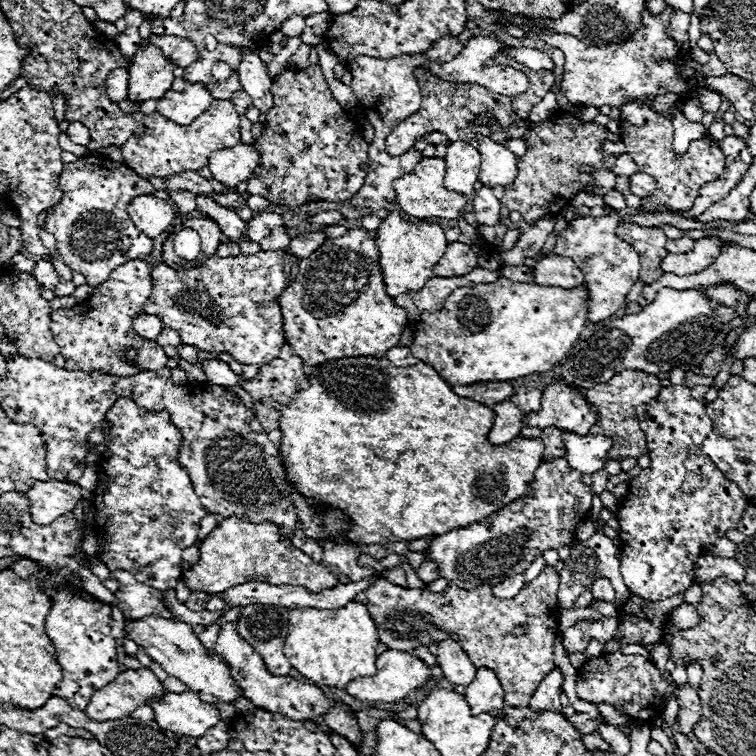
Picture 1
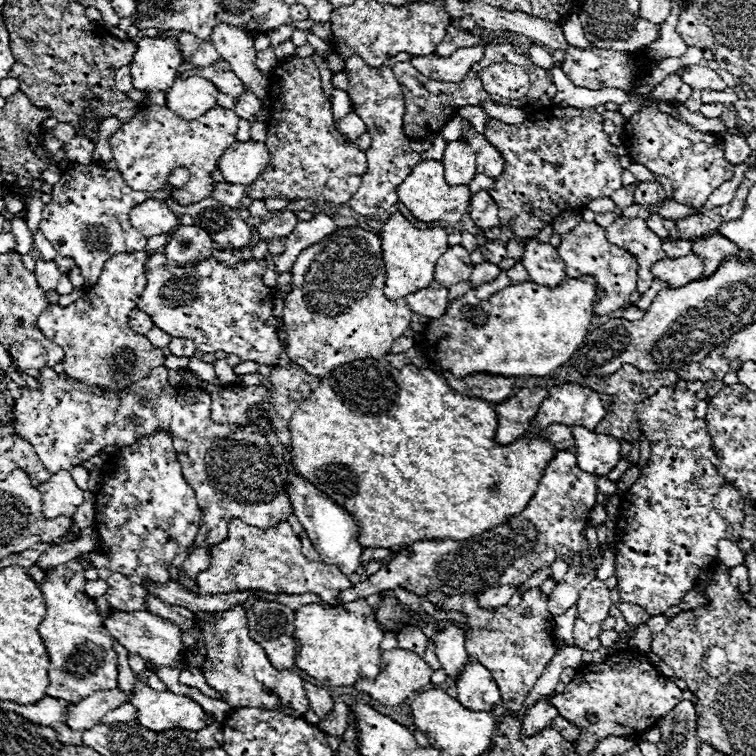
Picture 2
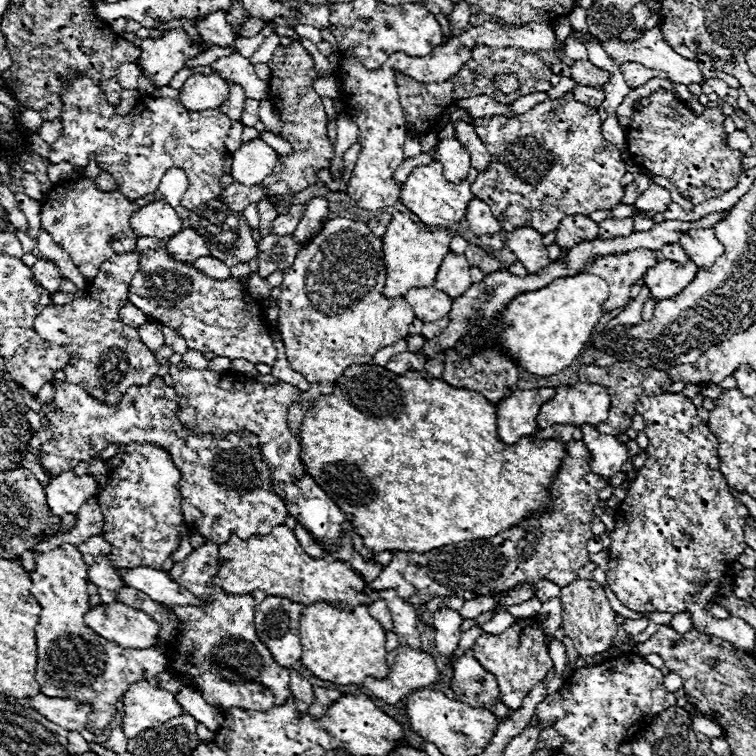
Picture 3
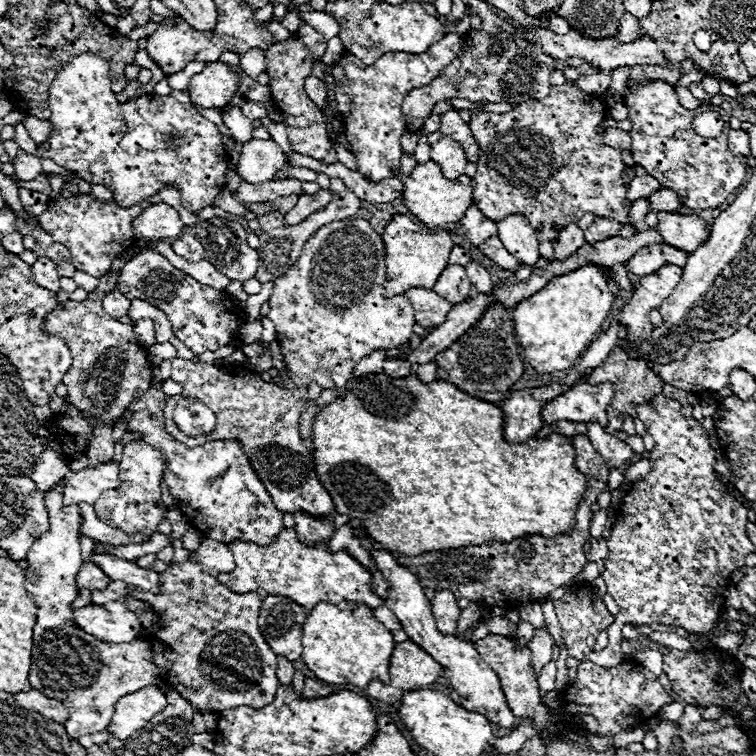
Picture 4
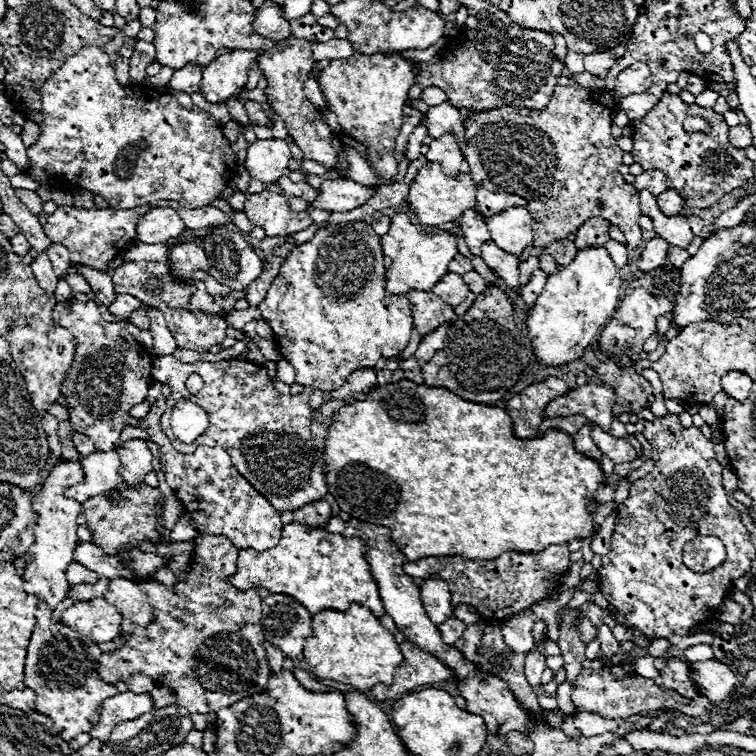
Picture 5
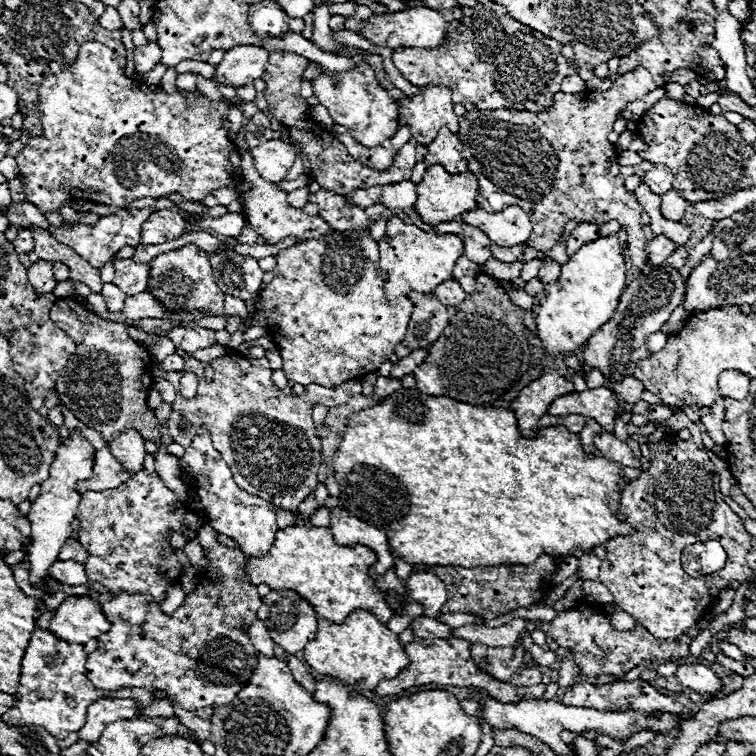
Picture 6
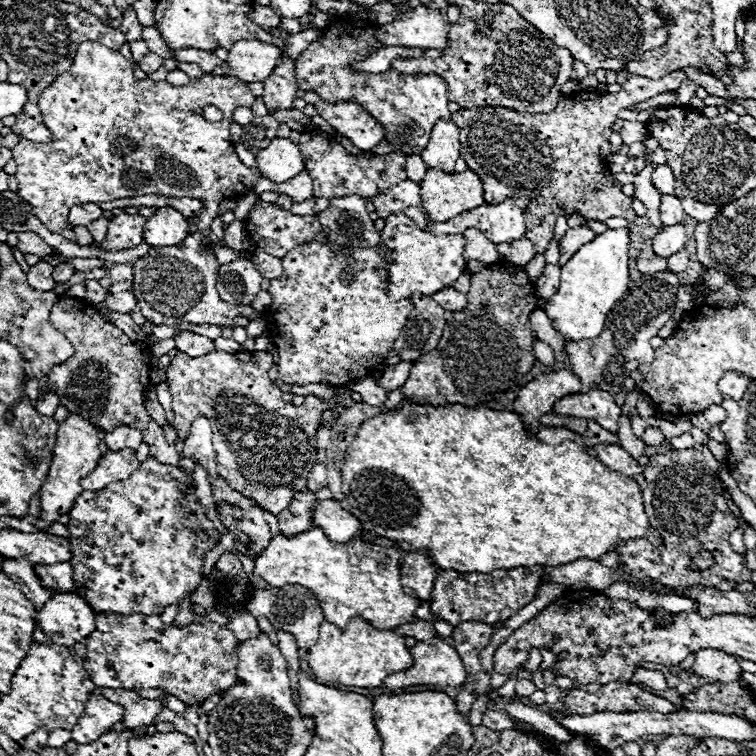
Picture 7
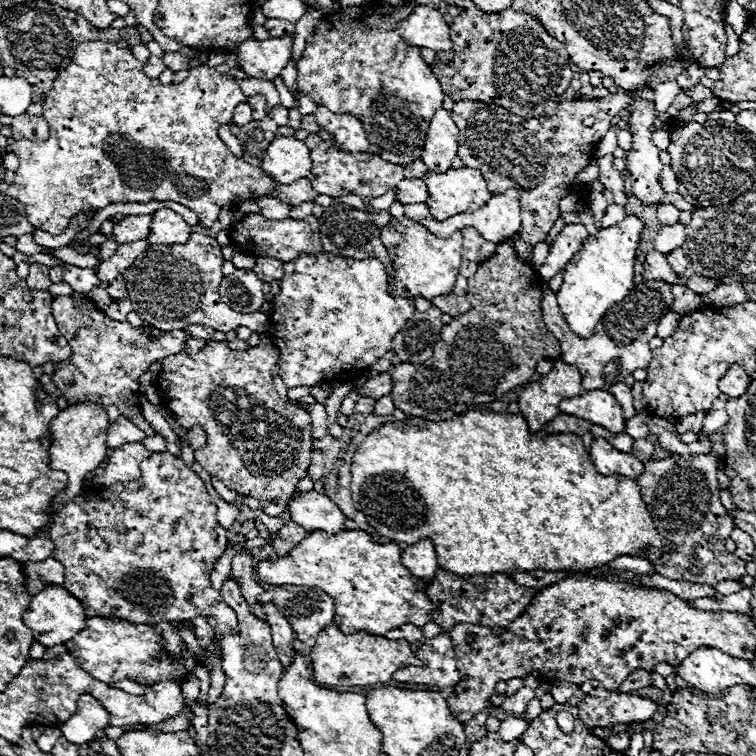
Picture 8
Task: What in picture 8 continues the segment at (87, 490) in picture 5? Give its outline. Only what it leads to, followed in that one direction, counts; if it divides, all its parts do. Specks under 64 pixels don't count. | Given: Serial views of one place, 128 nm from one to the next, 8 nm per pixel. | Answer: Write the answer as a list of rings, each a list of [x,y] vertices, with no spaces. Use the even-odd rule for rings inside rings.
[[[124,444],[110,452],[106,470],[90,478],[90,486],[110,486],[114,482],[130,482],[140,478],[140,462],[152,452],[144,450],[142,444]]]

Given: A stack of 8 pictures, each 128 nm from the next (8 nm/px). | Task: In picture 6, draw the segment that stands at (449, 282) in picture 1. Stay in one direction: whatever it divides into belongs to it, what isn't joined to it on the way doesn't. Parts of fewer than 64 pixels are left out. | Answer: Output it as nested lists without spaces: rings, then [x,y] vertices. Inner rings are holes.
[[[412,292],[408,294],[408,298],[414,304],[414,312],[408,324],[408,334],[404,342],[396,348],[396,354],[400,358],[418,348],[430,348],[440,338],[442,330],[450,324],[446,306],[438,302],[432,294]]]

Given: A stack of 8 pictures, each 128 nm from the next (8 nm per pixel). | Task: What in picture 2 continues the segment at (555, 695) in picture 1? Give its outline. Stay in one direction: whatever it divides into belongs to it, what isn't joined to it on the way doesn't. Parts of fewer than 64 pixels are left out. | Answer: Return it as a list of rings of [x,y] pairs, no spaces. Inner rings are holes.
[[[544,696],[542,700],[538,700],[534,706],[530,706],[530,710],[524,712],[522,722],[524,722],[524,734],[532,736],[536,734],[540,728],[544,728],[546,724],[552,722],[552,718],[558,716],[558,710],[550,704],[550,696]]]

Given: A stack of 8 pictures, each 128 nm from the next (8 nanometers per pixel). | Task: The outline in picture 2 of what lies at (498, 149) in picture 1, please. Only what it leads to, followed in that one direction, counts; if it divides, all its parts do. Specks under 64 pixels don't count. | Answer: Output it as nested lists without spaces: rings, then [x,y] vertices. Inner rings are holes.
[[[474,128],[464,138],[472,146],[472,150],[476,150],[476,170],[478,170],[478,174],[484,174],[484,176],[496,180],[504,172],[504,166],[506,166],[504,156],[484,138],[484,134],[476,132]]]

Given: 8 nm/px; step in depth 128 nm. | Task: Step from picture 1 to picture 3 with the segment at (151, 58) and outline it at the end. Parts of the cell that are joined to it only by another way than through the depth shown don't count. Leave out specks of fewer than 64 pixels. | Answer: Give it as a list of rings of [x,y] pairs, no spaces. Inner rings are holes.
[[[168,30],[162,38],[144,38],[140,50],[140,70],[160,88],[170,84],[172,76],[184,68],[186,60],[208,50],[208,44],[196,46],[184,30]]]

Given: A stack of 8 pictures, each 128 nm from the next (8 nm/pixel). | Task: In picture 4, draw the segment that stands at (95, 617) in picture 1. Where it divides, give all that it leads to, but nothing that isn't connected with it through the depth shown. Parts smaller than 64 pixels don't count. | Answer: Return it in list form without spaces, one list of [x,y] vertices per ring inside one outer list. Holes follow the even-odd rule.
[[[60,488],[44,492],[44,500],[50,516],[50,532],[42,534],[26,556],[26,590],[40,610],[34,626],[30,684],[44,696],[58,698],[70,710],[64,728],[70,738],[80,738],[82,734],[104,730],[112,722],[116,700],[144,686],[156,686],[160,682],[160,672],[152,660],[152,646],[148,642],[106,644],[92,638],[92,634],[84,634],[84,630],[76,626],[72,602],[78,596],[76,574],[84,564],[78,540],[80,512],[78,506],[62,504]]]

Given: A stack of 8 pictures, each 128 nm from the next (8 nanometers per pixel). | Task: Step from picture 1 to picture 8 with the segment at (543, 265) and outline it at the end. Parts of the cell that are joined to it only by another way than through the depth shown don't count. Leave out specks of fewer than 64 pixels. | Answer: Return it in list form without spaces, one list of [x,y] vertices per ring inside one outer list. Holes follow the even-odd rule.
[[[514,188],[506,190],[504,194],[492,196],[492,198],[486,202],[486,206],[482,206],[482,208],[476,210],[476,212],[470,212],[470,214],[468,214],[468,212],[462,212],[462,214],[456,214],[456,216],[452,216],[452,218],[448,218],[448,220],[442,220],[442,222],[438,222],[438,220],[434,220],[434,218],[430,216],[428,206],[426,206],[424,202],[422,202],[422,204],[406,204],[404,210],[406,210],[406,216],[408,216],[410,220],[420,222],[424,228],[432,230],[432,234],[436,234],[436,236],[440,236],[440,238],[446,238],[448,234],[454,234],[456,230],[462,230],[464,226],[474,226],[488,242],[500,244],[500,242],[512,238],[514,234],[518,234],[518,230],[520,230],[520,202],[518,202],[518,194],[516,194]]]

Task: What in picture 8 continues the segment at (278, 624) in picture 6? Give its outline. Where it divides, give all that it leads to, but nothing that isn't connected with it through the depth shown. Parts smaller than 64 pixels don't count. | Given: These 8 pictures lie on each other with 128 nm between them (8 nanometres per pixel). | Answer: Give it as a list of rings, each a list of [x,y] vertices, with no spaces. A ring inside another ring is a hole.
[[[284,584],[284,586],[276,586],[268,592],[262,592],[258,596],[258,604],[274,604],[278,610],[282,610],[282,614],[288,618],[288,622],[292,624],[294,632],[296,632],[296,638],[306,644],[306,646],[314,646],[316,644],[316,638],[318,638],[318,632],[324,630],[326,626],[330,626],[334,622],[334,602],[332,598],[320,590],[320,588],[308,588],[308,586],[290,586],[290,584]]]

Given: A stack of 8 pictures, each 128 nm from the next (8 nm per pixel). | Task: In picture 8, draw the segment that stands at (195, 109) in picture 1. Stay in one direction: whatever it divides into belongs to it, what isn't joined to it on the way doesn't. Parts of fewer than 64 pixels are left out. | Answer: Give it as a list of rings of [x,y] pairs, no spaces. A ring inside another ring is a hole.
[[[292,36],[244,40],[240,46],[236,46],[240,70],[244,70],[250,78],[274,80],[292,58],[292,40]]]

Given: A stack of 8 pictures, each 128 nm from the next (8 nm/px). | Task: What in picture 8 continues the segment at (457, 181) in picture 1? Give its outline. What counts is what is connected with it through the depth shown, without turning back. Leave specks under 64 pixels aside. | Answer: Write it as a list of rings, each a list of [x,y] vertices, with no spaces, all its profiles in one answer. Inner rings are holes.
[[[438,108],[430,120],[430,130],[424,144],[422,162],[430,172],[444,172],[452,168],[458,150],[458,126],[448,110]]]

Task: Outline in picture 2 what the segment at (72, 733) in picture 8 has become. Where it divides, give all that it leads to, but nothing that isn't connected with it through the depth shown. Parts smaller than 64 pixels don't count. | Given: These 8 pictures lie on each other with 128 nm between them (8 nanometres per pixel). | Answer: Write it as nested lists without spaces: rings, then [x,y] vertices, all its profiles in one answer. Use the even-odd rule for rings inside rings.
[[[129,655],[129,666],[136,676],[136,688],[134,688],[134,698],[130,698],[130,704],[138,710],[138,722],[150,730],[172,730],[172,728],[180,728],[180,730],[202,730],[208,726],[208,718],[202,710],[200,704],[196,704],[192,698],[188,696],[178,696],[178,694],[172,694],[170,690],[164,690],[164,692],[156,692],[152,688],[148,688],[144,682],[140,682],[138,675],[147,669],[146,660],[138,655]]]

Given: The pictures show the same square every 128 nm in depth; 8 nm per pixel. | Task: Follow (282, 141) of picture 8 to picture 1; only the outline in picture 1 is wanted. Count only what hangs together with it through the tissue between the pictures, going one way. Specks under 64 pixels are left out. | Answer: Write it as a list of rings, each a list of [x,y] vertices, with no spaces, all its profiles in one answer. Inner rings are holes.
[[[236,144],[228,150],[216,150],[208,160],[208,170],[212,178],[222,182],[228,188],[236,188],[242,180],[252,176],[252,170],[258,164],[260,154],[246,144]]]

